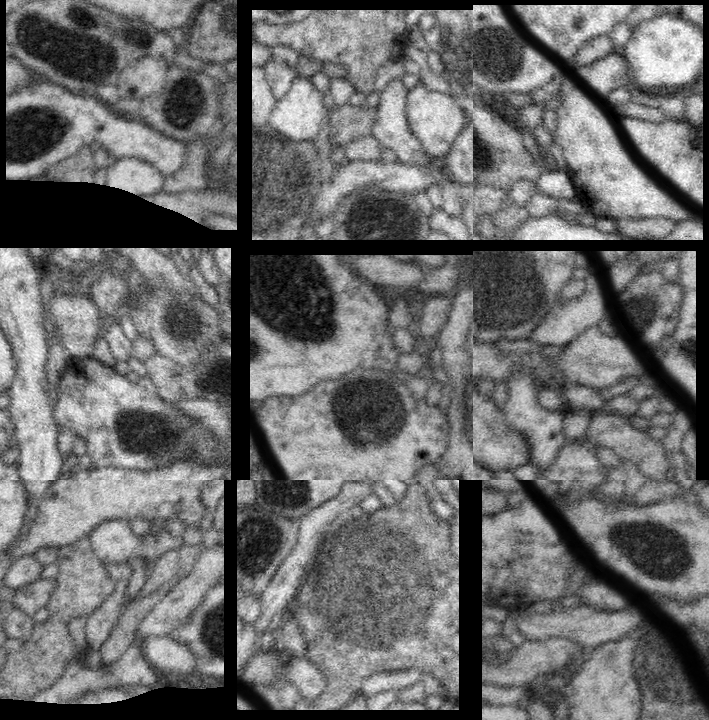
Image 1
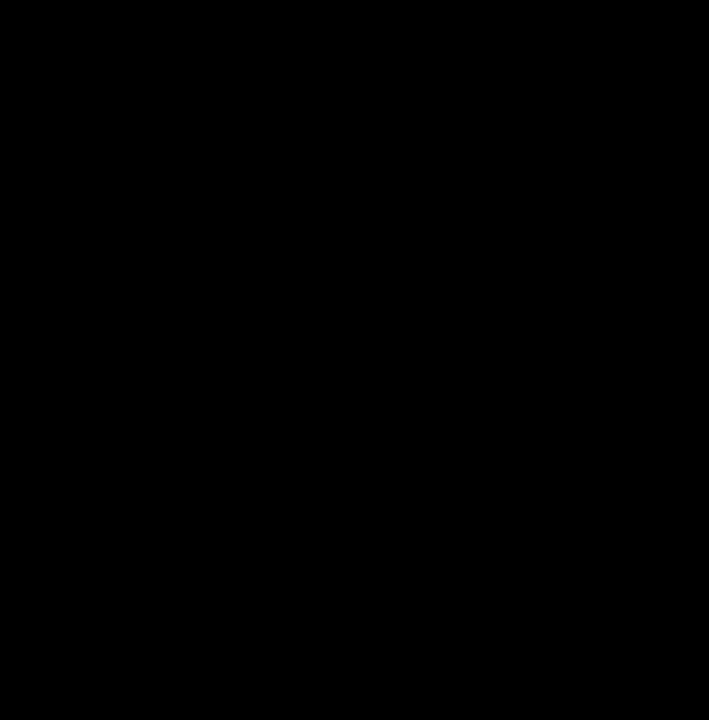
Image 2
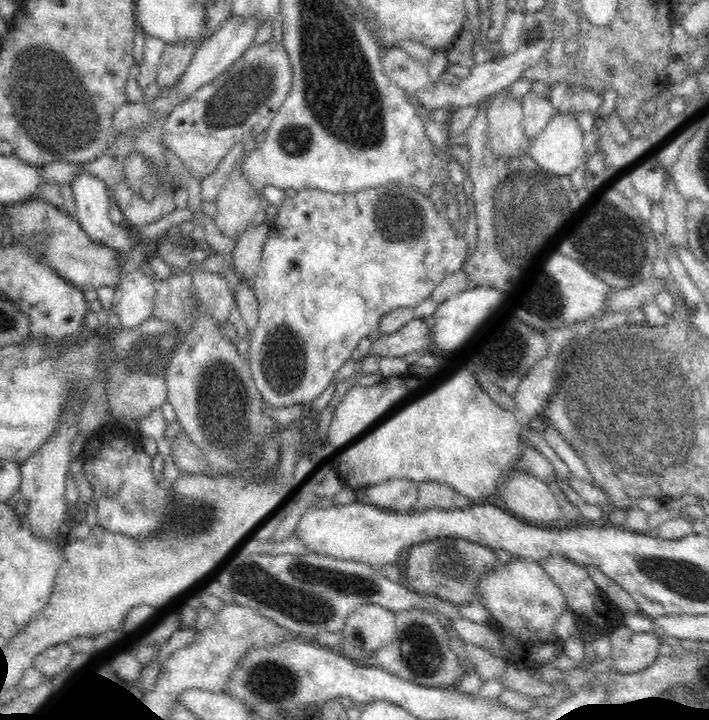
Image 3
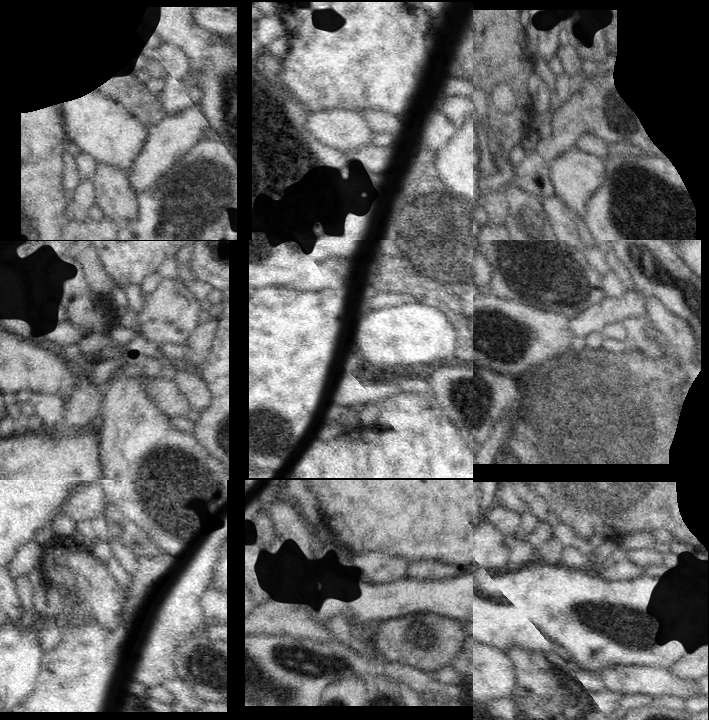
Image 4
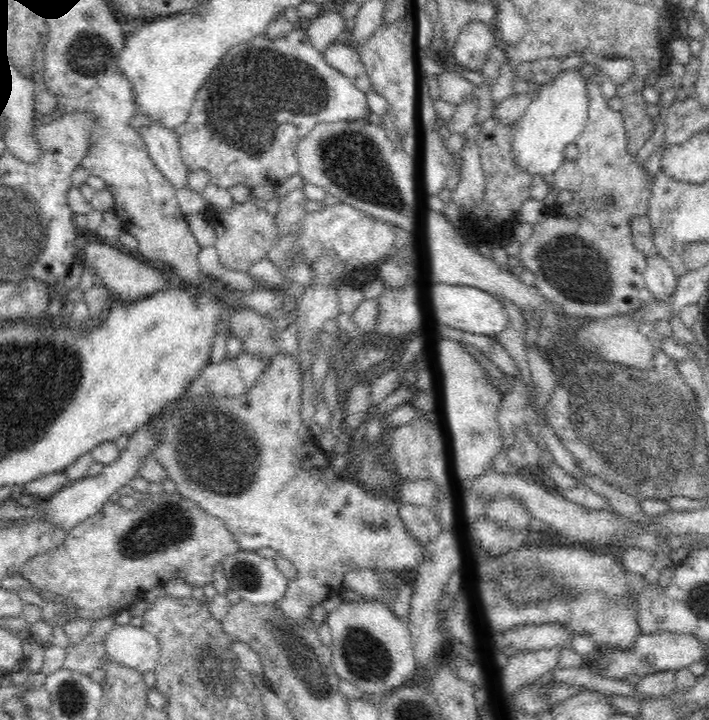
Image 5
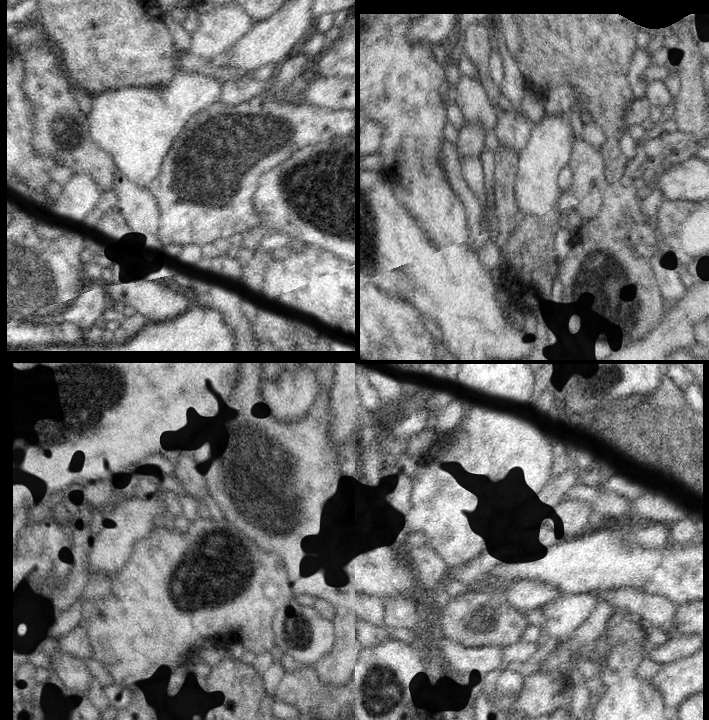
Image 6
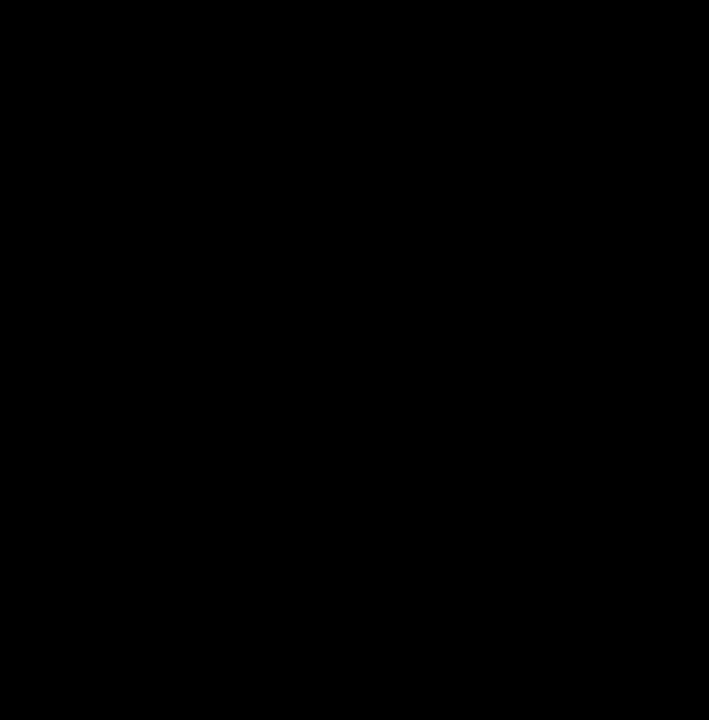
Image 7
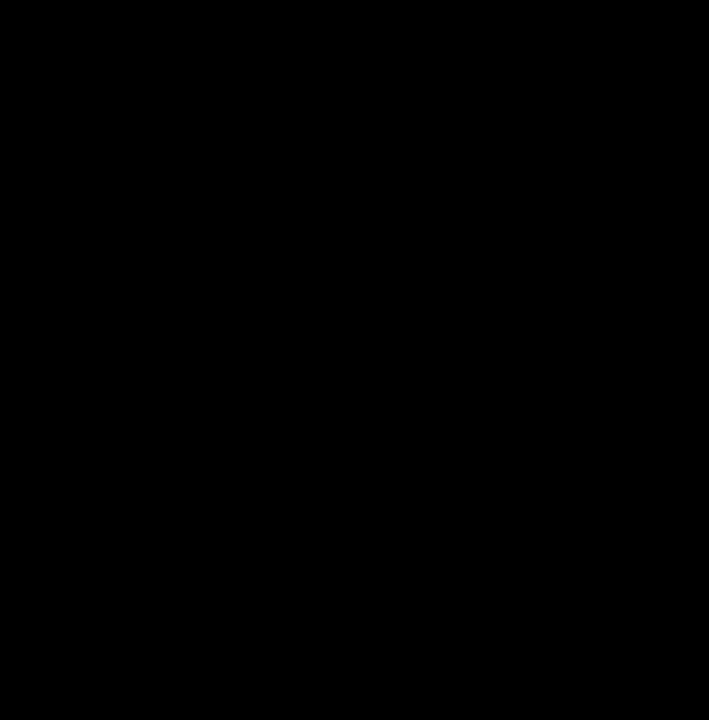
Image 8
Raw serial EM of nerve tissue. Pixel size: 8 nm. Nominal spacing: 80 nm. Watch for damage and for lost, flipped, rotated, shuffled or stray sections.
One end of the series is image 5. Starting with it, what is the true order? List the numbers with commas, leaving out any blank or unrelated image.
5, 6, 4, 3, 1

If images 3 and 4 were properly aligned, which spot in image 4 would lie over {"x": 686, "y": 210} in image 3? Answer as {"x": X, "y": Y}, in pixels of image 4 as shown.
{"x": 614, "y": 240}

